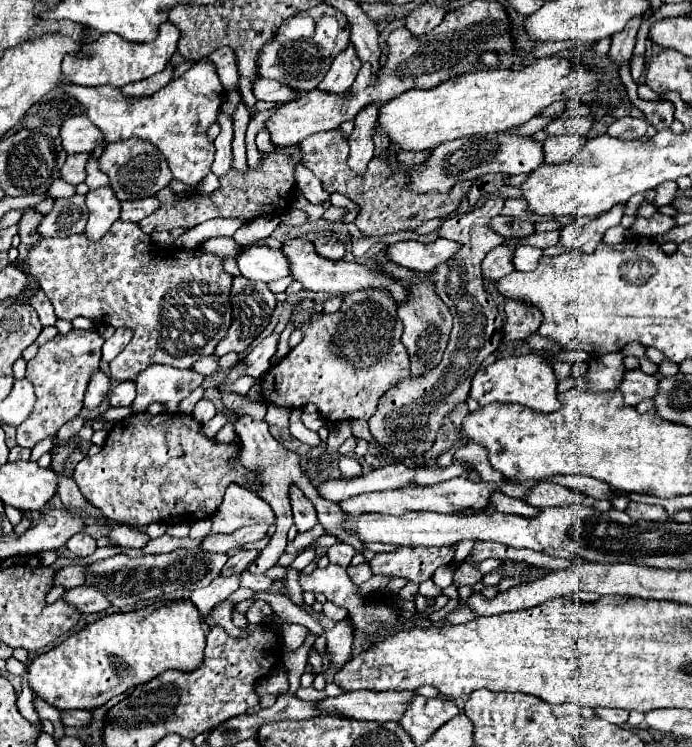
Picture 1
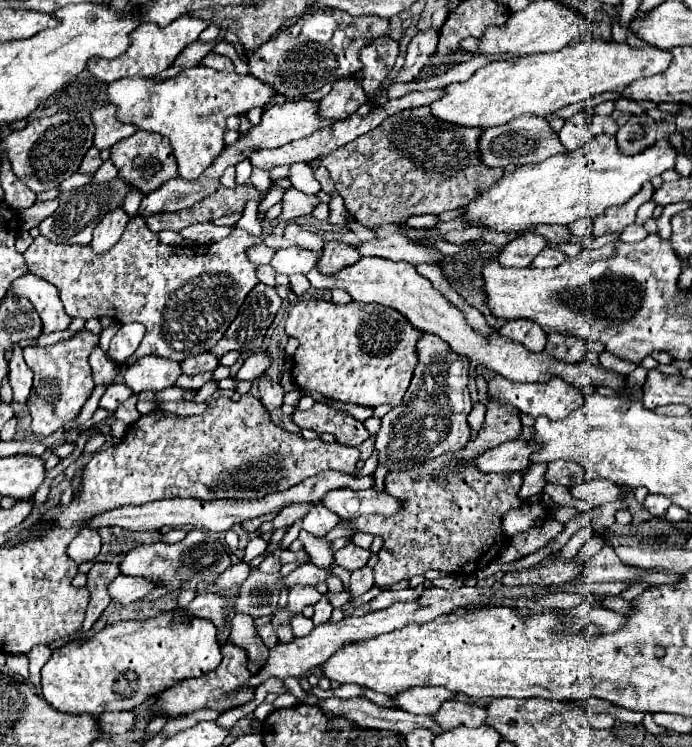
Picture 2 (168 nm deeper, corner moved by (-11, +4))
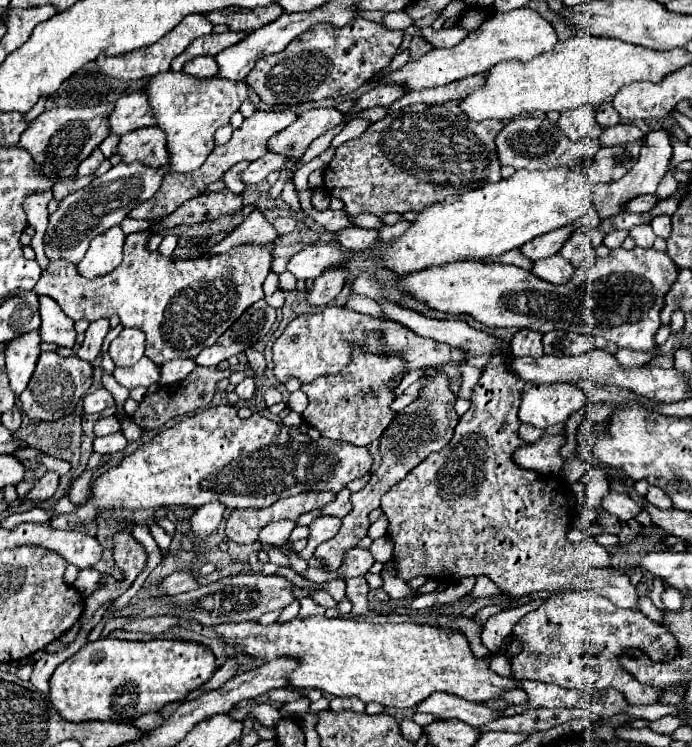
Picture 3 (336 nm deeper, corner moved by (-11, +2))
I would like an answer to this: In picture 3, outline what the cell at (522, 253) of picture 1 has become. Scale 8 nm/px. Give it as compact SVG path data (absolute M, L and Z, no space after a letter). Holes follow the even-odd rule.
M552 255L548 259L540 259L534 263L532 273L548 283L556 283L556 285L564 285L570 281L574 267L568 265L568 261L564 261L560 255Z

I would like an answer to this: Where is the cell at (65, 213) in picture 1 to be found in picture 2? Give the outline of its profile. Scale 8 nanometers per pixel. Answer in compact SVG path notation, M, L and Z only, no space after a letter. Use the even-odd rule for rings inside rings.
M114 177L108 183L98 183L98 185L84 185L76 191L68 191L68 195L60 195L60 207L54 215L44 219L38 229L40 235L54 243L78 243L78 245L88 245L92 241L92 229L98 225L98 221L112 209L122 205L124 191L128 191L130 183L122 181L120 177Z

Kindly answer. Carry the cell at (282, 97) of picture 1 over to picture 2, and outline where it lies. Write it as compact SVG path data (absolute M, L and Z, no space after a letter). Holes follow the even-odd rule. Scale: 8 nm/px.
M198 65L166 81L152 81L148 77L126 77L108 85L108 101L116 107L116 119L136 129L156 131L170 139L174 157L178 161L180 177L186 181L198 179L212 161L222 153L226 119L240 115L252 107L268 105L278 93L268 83L252 75L220 73L216 69Z

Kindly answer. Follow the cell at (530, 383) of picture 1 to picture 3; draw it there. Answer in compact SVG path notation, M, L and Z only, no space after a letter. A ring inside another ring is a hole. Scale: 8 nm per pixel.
M532 385L528 393L522 393L520 421L538 429L546 429L568 421L568 417L580 411L584 405L586 397L574 385Z

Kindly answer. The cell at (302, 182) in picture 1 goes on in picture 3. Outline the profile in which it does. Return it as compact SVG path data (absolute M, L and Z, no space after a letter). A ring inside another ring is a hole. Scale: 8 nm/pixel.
M150 233L128 235L120 267L96 281L80 277L68 261L50 261L34 291L52 297L72 321L118 315L124 327L138 327L146 333L144 355L156 365L170 359L194 359L204 347L214 345L250 305L264 297L262 283L270 273L272 259L266 247L238 245L226 255L174 263L160 257L158 251L150 253L146 249L148 237Z

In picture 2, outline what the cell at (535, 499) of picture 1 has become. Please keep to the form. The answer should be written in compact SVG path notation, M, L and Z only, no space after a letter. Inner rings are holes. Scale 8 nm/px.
M592 479L592 481L572 487L570 493L576 499L584 499L584 501L592 501L596 505L602 505L608 501L616 501L620 495L620 487L608 479Z

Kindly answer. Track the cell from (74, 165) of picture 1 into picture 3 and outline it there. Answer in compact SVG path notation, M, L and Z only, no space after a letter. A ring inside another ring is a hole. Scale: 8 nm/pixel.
M96 149L88 159L84 159L84 161L78 165L78 175L92 175L92 173L100 167L102 161L104 161L104 155L102 155L100 149Z

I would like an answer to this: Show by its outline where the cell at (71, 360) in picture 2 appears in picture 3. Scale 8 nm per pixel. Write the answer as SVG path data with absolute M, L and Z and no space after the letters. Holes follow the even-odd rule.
M54 351L42 353L36 365L36 371L20 395L22 411L32 417L32 419L60 419L64 415L74 413L78 401L88 393L92 385L92 367L90 363L78 359L76 355L72 357L58 357Z

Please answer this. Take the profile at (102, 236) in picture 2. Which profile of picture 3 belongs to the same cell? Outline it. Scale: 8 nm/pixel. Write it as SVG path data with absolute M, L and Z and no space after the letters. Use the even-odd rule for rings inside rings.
M116 225L100 235L96 235L84 255L84 259L76 265L78 273L86 279L96 279L112 273L122 263L124 251L124 231Z

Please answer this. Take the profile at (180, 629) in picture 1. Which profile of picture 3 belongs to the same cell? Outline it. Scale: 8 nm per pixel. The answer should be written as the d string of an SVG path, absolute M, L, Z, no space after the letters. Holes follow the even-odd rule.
M98 639L86 643L76 655L56 667L50 679L50 701L58 713L72 721L118 721L132 723L136 717L150 711L160 711L168 703L184 701L186 695L202 687L216 671L216 657L212 651L198 643L184 641L120 641L120 639Z

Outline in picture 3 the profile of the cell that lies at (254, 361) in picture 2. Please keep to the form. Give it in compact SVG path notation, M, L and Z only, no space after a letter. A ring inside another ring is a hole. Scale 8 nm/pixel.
M246 377L246 379L236 387L236 395L238 395L242 401L250 401L252 395L254 395L254 379L252 379L252 377Z

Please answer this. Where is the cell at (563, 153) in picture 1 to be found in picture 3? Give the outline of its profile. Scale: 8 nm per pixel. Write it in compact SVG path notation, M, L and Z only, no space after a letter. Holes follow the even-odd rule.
M580 105L576 109L562 111L558 119L558 127L572 141L580 141L580 137L586 137L592 131L592 125L596 125L596 111L590 105Z

